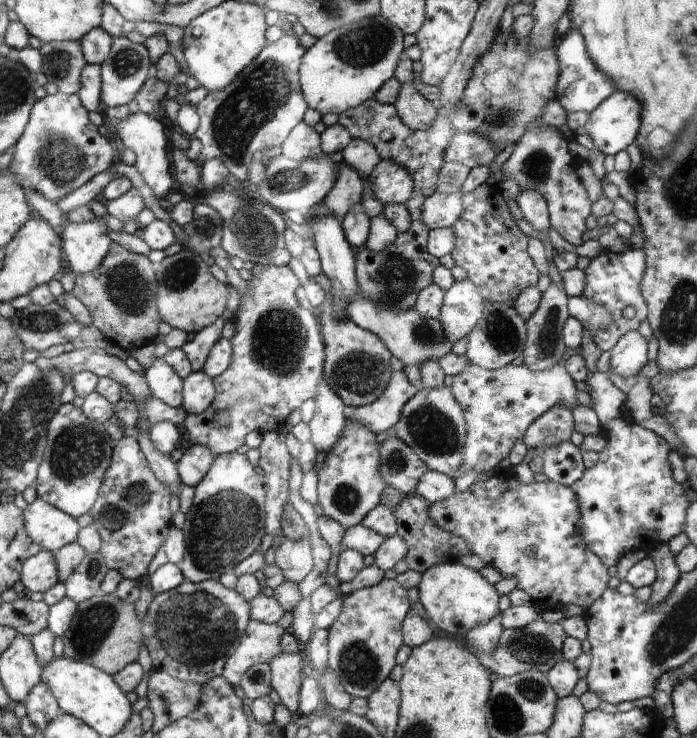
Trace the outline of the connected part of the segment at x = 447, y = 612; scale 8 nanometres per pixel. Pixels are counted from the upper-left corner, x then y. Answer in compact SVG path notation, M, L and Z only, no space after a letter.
M459 562L431 565L421 574L419 598L435 630L465 636L476 626L498 615L498 594L478 571Z

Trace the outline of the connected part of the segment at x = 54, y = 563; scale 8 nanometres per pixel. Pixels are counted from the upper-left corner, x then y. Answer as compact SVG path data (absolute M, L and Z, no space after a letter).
M41 550L36 556L27 559L22 581L31 592L44 594L54 587L59 582L59 565L54 553Z

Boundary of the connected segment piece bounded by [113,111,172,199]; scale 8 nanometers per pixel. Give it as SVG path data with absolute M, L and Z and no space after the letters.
M137 111L113 129L113 135L119 144L122 147L130 148L136 154L135 166L158 199L166 197L168 190L172 188L172 178L170 178L170 168L168 168L170 162L166 156L166 148L170 148L170 146L168 138L164 134L164 127L164 122L159 119Z

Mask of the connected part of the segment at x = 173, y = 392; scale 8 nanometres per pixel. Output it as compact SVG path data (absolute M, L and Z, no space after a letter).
M155 357L152 366L142 374L153 396L172 407L182 406L183 379L162 360L162 357Z

